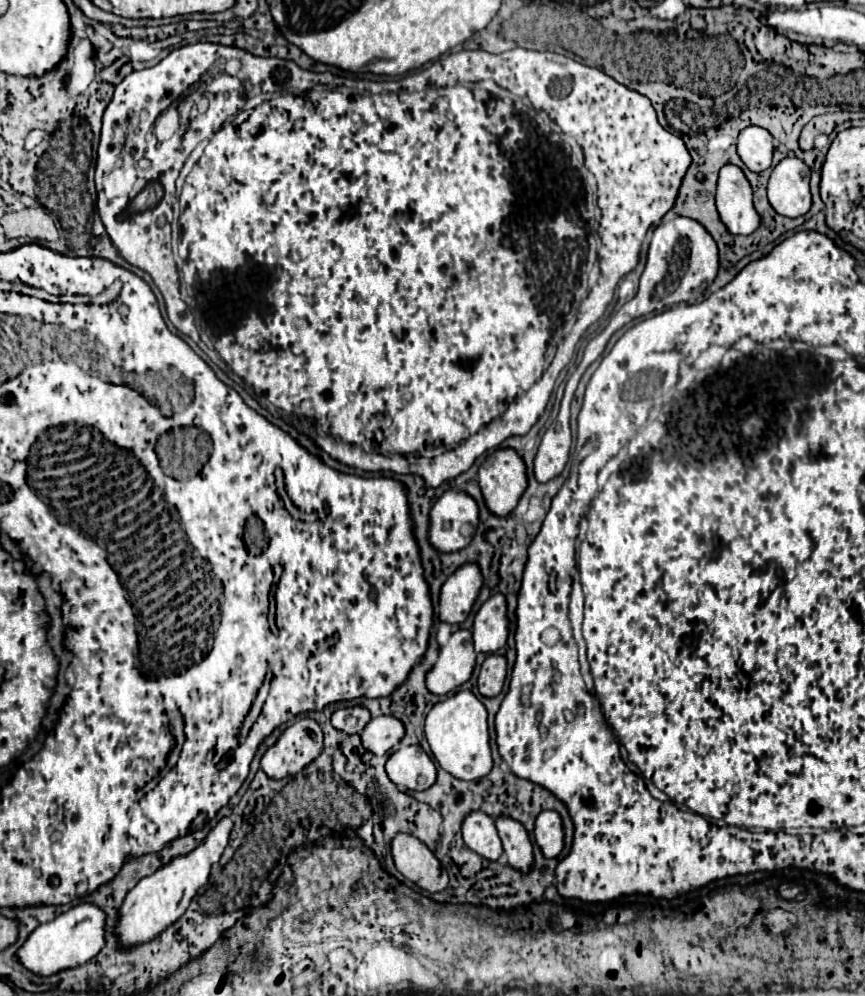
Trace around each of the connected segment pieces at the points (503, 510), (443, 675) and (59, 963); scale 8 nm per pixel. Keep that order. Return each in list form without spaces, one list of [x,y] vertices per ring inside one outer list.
[[[511,448],[489,454],[479,466],[479,486],[489,512],[495,512],[495,516],[509,516],[527,488],[521,456]]]
[[[457,630],[449,642],[439,648],[435,664],[427,672],[427,690],[431,694],[449,694],[471,678],[475,666],[475,652],[471,630]]]
[[[91,902],[77,904],[71,910],[59,914],[53,922],[47,922],[35,928],[33,934],[27,938],[27,942],[19,948],[17,956],[27,970],[41,976],[51,976],[59,970],[75,968],[95,958],[103,950],[105,922],[107,922],[107,914],[97,904],[91,904]]]

